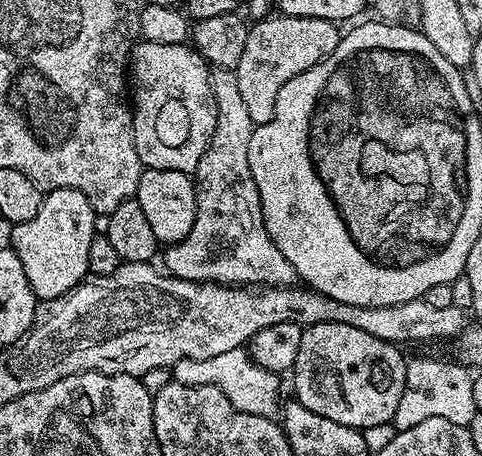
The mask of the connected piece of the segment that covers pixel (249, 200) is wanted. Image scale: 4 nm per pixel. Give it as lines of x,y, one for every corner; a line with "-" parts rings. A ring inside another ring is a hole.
211,69
211,86
213,103
217,103
217,127
193,174
197,215
186,239
166,246
166,272
173,277
213,281
217,285
295,285
297,278
289,259
277,251
263,222
257,183
253,183
253,171
249,171
249,139
253,139
255,124
249,119
235,71

